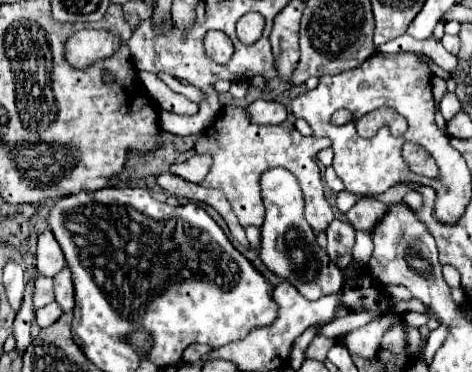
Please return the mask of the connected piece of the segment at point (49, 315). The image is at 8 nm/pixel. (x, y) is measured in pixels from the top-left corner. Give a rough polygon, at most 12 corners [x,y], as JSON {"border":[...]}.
{"border":[[52,302],[36,312],[40,328],[56,322],[64,310]]}

